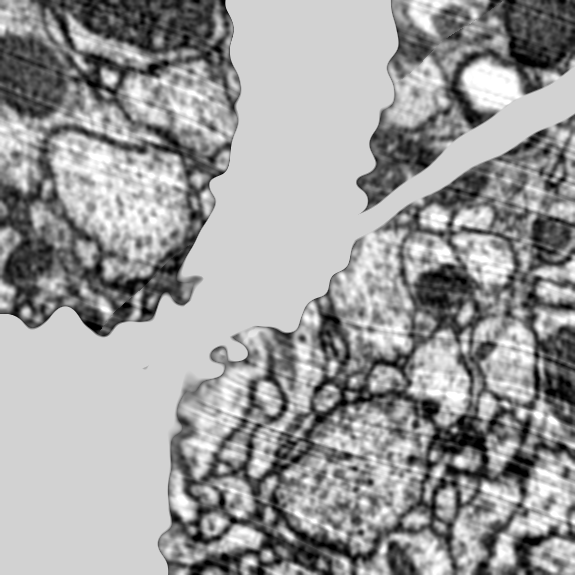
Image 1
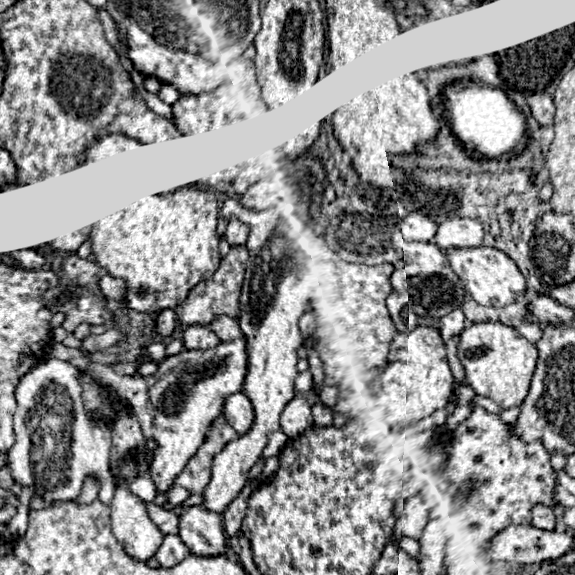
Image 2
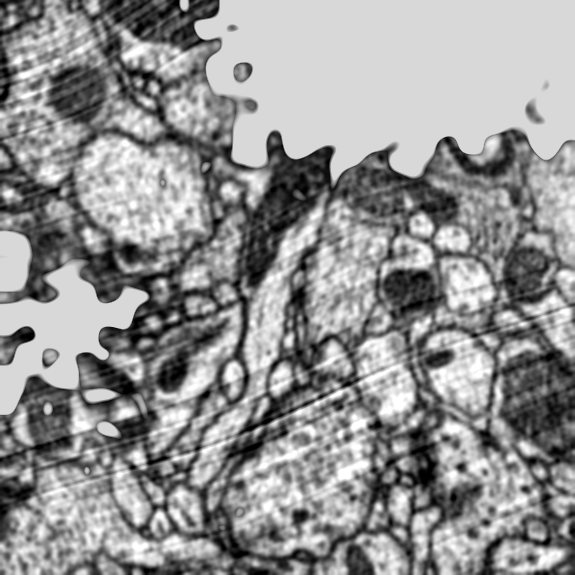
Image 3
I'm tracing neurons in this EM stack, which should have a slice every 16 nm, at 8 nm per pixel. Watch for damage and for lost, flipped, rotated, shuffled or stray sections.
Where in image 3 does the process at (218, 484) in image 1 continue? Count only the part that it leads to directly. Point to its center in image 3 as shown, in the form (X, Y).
(186, 510)

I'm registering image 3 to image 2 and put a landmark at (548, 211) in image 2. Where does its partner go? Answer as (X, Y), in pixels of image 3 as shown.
(530, 229)

